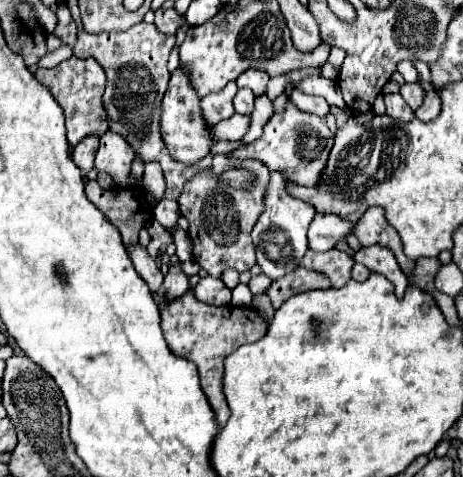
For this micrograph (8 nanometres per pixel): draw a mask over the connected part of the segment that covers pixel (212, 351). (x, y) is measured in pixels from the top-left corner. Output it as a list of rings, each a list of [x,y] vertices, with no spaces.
[[[199,276],[189,278],[189,290],[173,300],[161,300],[159,312],[161,312],[161,328],[165,334],[165,340],[169,348],[191,362],[197,364],[199,376],[201,376],[201,388],[217,416],[217,424],[225,424],[229,418],[227,402],[223,400],[221,390],[221,376],[223,376],[223,360],[239,346],[251,344],[265,336],[267,326],[259,318],[259,314],[253,308],[237,308],[237,306],[209,306],[195,298],[193,288],[197,286]]]

